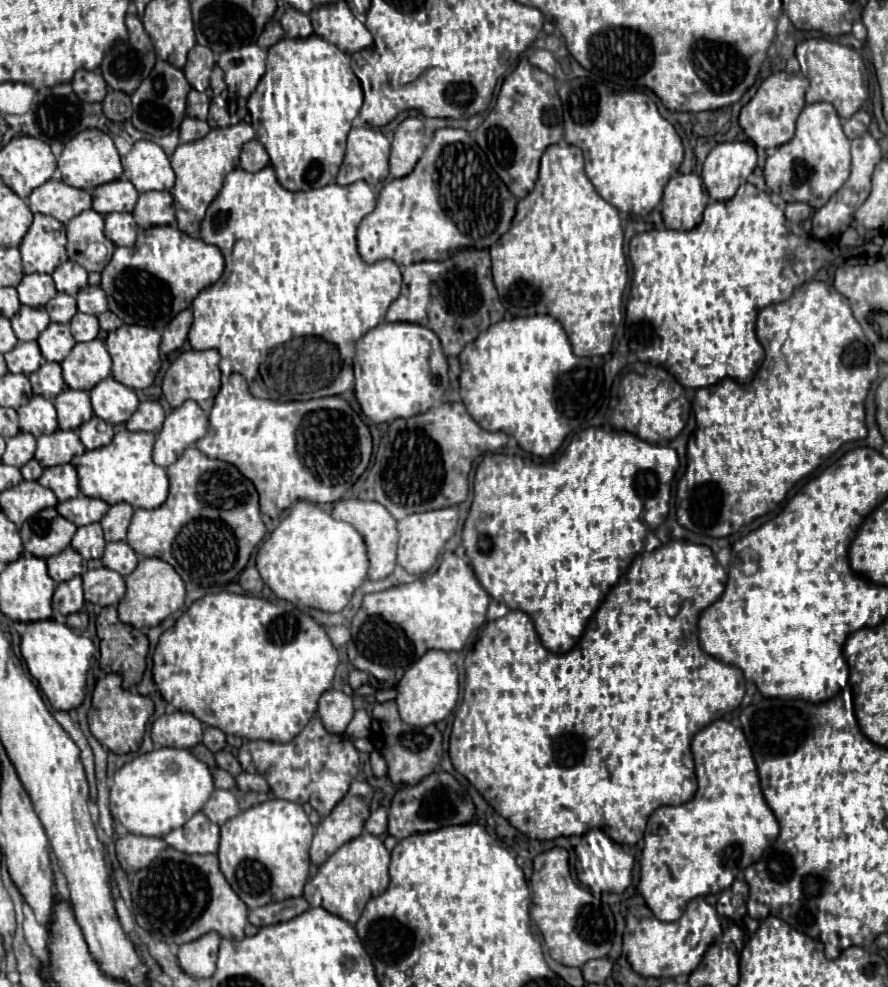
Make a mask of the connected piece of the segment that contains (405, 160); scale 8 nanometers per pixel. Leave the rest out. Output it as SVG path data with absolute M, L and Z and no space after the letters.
M408 117L394 131L390 153L390 175L406 177L408 173L412 173L422 151L424 151L424 123L416 117Z

